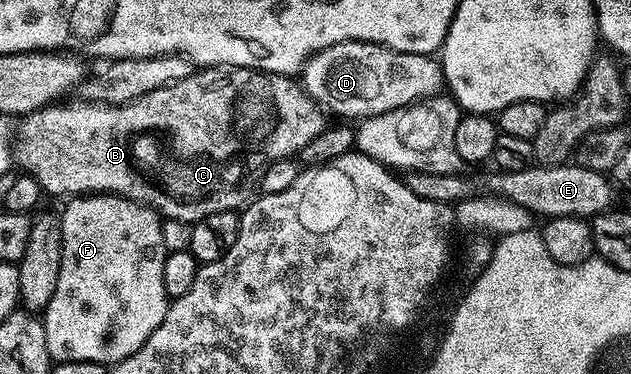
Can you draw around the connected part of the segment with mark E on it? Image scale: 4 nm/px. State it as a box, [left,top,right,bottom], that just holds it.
[494,163,613,219]

